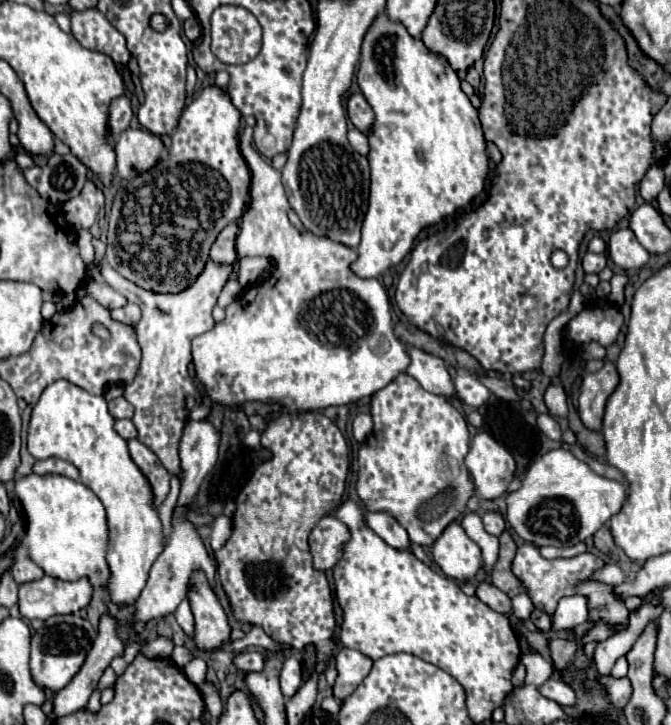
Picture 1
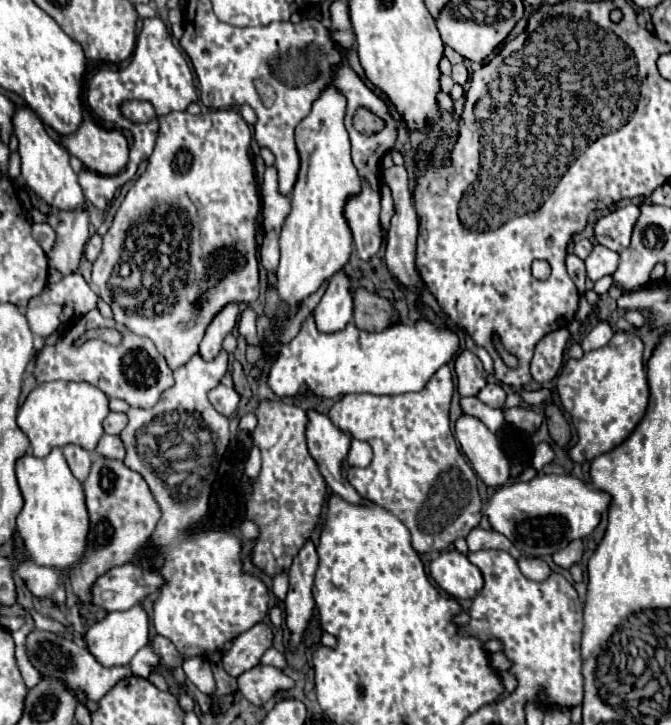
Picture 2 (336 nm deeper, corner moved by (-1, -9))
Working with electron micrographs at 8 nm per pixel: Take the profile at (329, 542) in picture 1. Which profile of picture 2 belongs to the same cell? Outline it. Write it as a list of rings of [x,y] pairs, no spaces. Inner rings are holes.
[[[309,540],[293,558],[293,564],[289,568],[289,594],[285,598],[285,620],[291,630],[293,648],[299,644],[301,634],[307,628],[307,622],[315,608],[315,600],[311,594],[315,570],[317,570],[317,552],[313,542]]]

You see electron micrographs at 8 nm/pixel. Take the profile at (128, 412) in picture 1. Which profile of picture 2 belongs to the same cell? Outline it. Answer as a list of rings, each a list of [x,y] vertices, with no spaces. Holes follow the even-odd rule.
[[[109,412],[109,416],[103,420],[103,428],[107,434],[119,434],[127,424],[127,416],[125,414],[115,414]]]

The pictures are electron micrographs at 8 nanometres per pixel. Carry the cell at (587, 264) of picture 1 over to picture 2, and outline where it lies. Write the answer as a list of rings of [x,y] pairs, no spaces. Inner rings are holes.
[[[567,254],[565,266],[567,266],[567,274],[569,274],[571,280],[575,282],[577,290],[579,290],[581,294],[585,294],[585,262],[583,262],[581,258],[577,258],[575,254]]]

